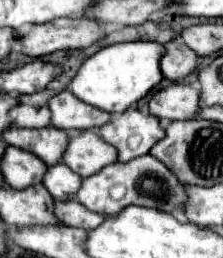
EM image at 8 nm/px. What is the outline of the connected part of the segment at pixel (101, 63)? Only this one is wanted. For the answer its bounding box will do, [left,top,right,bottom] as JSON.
[70,42,164,112]

